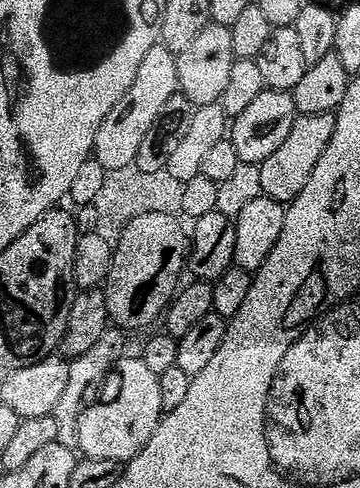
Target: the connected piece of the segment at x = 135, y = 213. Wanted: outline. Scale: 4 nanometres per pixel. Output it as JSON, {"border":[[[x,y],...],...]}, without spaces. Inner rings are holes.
{"border":[[[135,171],[109,175],[104,181],[104,189],[100,189],[100,197],[96,197],[94,208],[100,213],[98,231],[106,231],[106,239],[110,239],[114,246],[113,251],[120,251],[125,240],[126,233],[138,219],[150,216],[150,213],[162,213],[162,211],[176,211],[180,208],[180,197],[182,196],[182,184],[176,181],[167,171],[161,171],[158,177],[142,177]]]}

